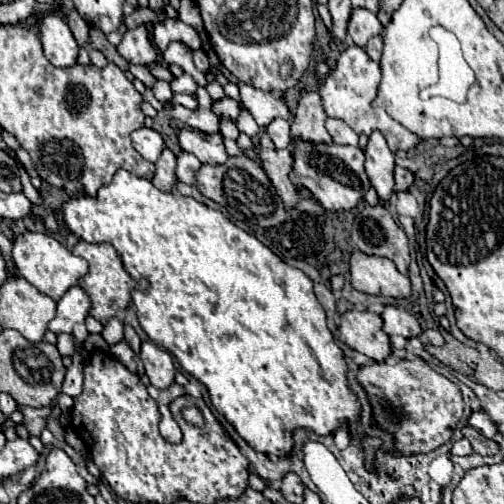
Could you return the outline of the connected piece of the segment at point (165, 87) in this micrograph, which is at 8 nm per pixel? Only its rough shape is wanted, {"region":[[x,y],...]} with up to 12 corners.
{"region":[[157,80],[152,88],[162,103],[172,99],[170,83]]}

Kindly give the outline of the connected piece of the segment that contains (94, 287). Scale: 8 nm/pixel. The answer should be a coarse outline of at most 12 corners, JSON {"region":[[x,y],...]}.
{"region":[[79,240],[89,262],[79,286],[89,314],[107,324],[127,308],[137,286],[109,244]]}

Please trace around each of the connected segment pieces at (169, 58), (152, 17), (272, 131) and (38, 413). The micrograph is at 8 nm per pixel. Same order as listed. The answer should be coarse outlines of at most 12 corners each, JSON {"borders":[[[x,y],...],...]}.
{"borders":[[[181,42],[169,44],[163,52],[167,64],[181,66],[207,84],[205,74],[193,64],[191,50]],[[137,7],[126,17],[127,29],[132,30],[148,22],[155,24],[163,16],[153,14],[150,8]],[[275,118],[265,130],[277,148],[289,146],[287,120]],[[19,406],[23,426],[31,436],[45,428],[51,408]]]}

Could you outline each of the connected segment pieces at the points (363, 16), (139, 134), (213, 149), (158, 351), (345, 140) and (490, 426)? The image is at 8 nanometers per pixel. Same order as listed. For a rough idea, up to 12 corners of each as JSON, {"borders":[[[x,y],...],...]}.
{"borders":[[[353,8],[349,36],[365,46],[381,34],[377,16],[365,8]],[[153,128],[131,132],[133,148],[149,162],[155,162],[163,138]],[[185,126],[179,146],[201,164],[227,160],[221,132],[205,132]],[[145,340],[141,362],[153,386],[173,384],[175,364],[167,350]],[[327,118],[335,144],[359,144],[359,136],[341,118]],[[481,410],[469,416],[469,424],[487,438],[495,438],[497,426]]]}

